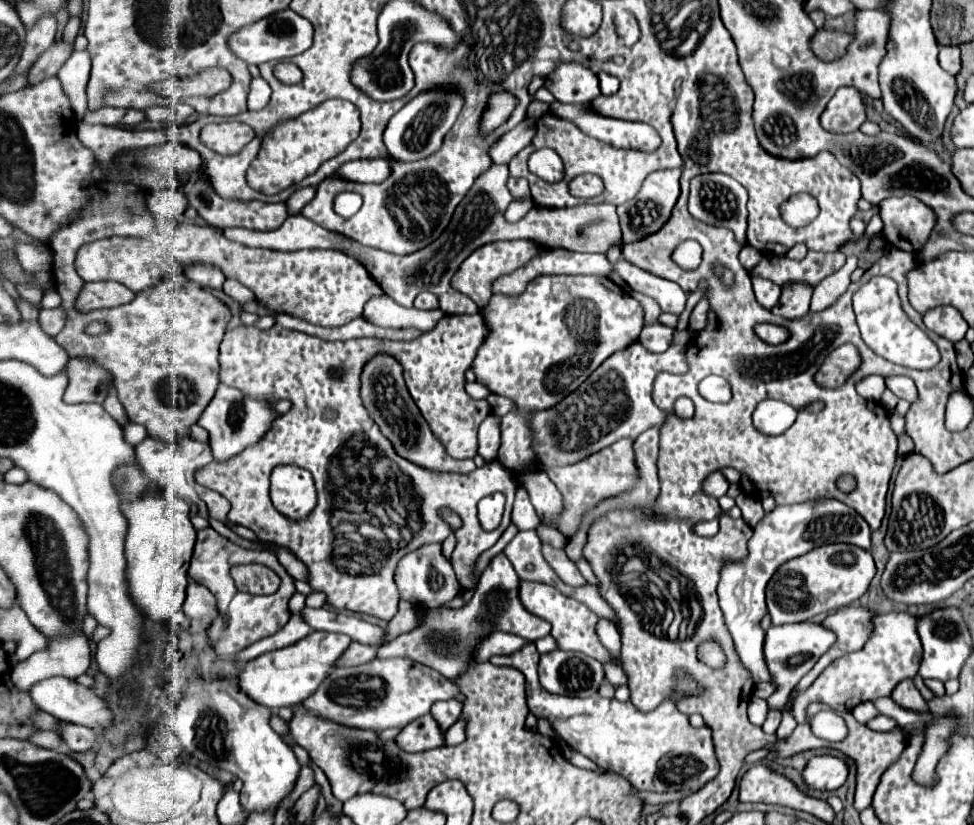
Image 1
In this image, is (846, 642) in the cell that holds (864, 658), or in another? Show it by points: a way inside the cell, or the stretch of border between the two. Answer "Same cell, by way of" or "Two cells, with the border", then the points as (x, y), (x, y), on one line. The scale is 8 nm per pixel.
Two cells, with the border (810, 686), (835, 659), (863, 648), (868, 638), (871, 637), (872, 630), (874, 630), (872, 618), (875, 618), (876, 615)

